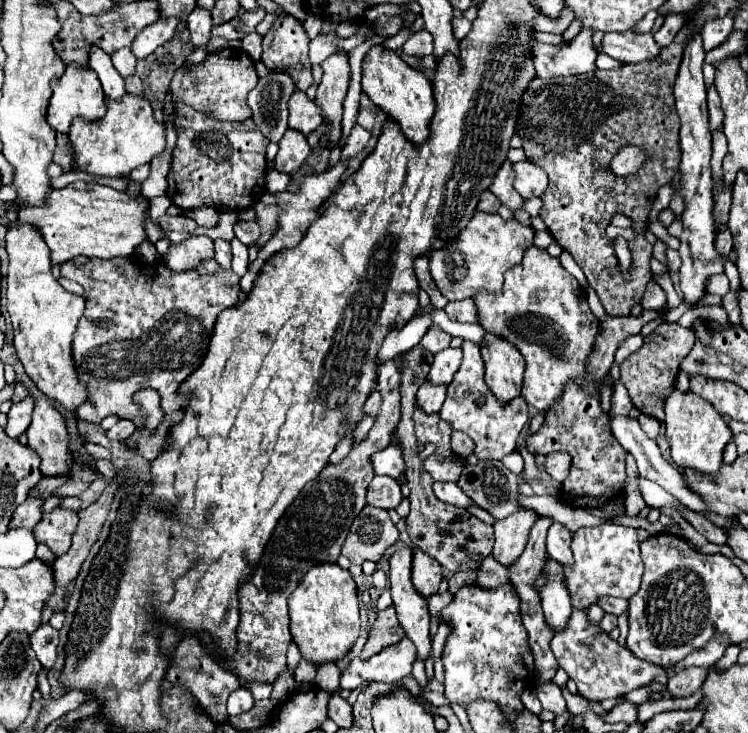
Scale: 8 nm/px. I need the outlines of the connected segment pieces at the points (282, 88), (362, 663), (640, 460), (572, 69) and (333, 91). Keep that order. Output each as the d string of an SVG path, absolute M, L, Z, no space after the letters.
M269 74L259 78L259 84L247 96L257 128L271 142L279 142L287 130L287 102L293 92L295 84L291 82L291 76L279 74L279 78L271 78Z
M403 638L367 660L353 658L347 670L341 674L341 688L355 690L363 680L383 680L385 684L399 682L401 678L411 676L413 662L415 646L409 638Z
M617 416L617 418L611 420L611 430L613 430L613 436L617 438L617 442L619 442L627 452L631 452L631 454L635 456L641 478L647 478L647 480L651 480L651 482L657 482L661 488L665 488L667 492L671 492L671 494L673 494L679 502L683 502L687 508L697 510L697 512L707 512L707 506L701 502L699 494L695 494L695 492L689 490L689 486L687 486L687 484L683 482L683 478L681 478L681 472L675 470L675 468L661 456L657 442L645 436L645 432L639 428L639 422L637 422L637 420L631 420L631 418L627 418L627 416Z
M581 30L571 42L559 46L533 42L535 70L539 78L575 76L595 70L595 46L591 42L591 30Z
M339 50L333 52L323 64L323 80L317 88L315 102L323 108L323 118L331 122L329 140L335 144L341 136L341 112L343 112L343 98L349 88L351 70L349 70L349 58L347 52Z

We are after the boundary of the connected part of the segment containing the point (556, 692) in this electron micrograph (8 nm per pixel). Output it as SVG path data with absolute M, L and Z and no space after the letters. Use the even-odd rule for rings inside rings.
M549 681L551 683L545 683L537 687L537 698L541 700L543 708L545 710L551 710L555 714L563 714L567 710L565 706L565 698L558 685Z

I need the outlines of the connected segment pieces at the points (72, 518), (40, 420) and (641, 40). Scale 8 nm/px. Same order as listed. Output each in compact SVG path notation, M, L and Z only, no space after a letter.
M55 508L51 514L45 514L41 522L35 526L33 530L35 540L45 544L55 556L63 556L71 546L77 522L79 522L77 512Z
M35 400L33 422L27 428L29 446L41 458L43 476L69 476L75 456L69 452L65 418L47 400Z
M609 32L603 38L601 52L611 58L629 64L629 62L655 62L659 60L661 46L655 44L651 34L637 32Z

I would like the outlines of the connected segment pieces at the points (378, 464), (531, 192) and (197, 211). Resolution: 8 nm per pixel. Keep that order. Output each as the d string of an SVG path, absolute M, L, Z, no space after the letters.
M387 446L371 456L371 468L375 474L387 474L391 478L399 478L405 470L405 460L397 446Z
M525 160L525 162L513 164L513 172L515 172L515 184L513 186L523 198L541 196L545 192L547 174L545 174L543 168L539 168L533 162Z
M201 206L201 208L193 208L193 210L185 210L183 214L187 214L189 218L195 218L195 222L199 226L205 226L205 228L215 226L219 220L219 212L213 206Z

